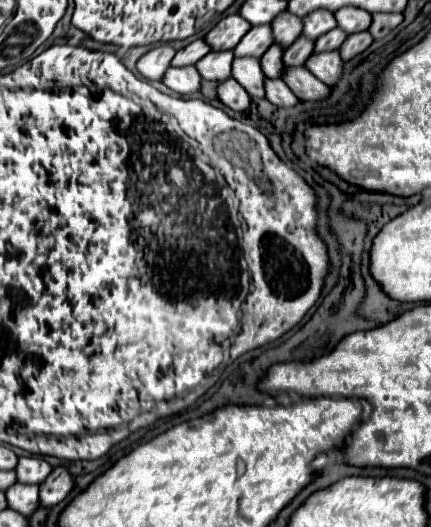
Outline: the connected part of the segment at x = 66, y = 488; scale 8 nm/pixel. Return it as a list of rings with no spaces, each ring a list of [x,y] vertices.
[[[55,466],[51,476],[45,478],[45,484],[39,486],[39,504],[43,508],[51,508],[59,504],[73,488],[73,478],[63,466]]]

